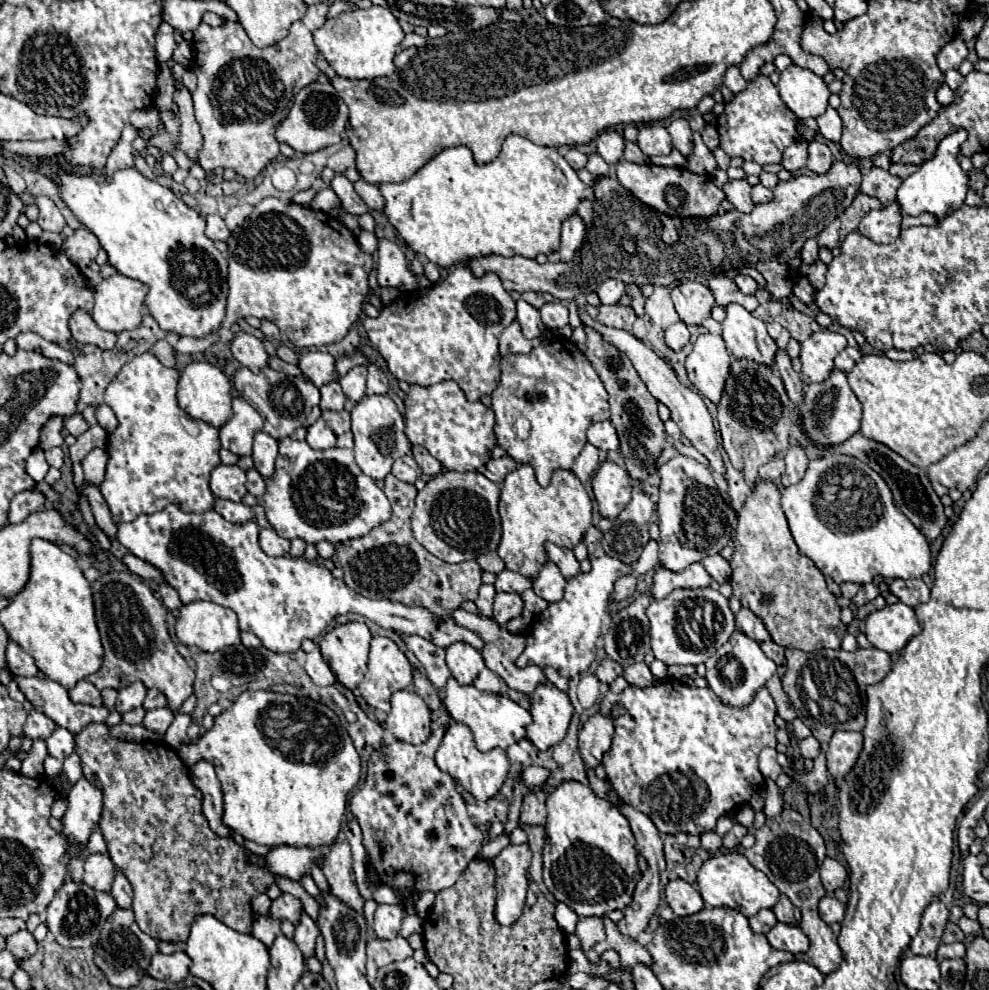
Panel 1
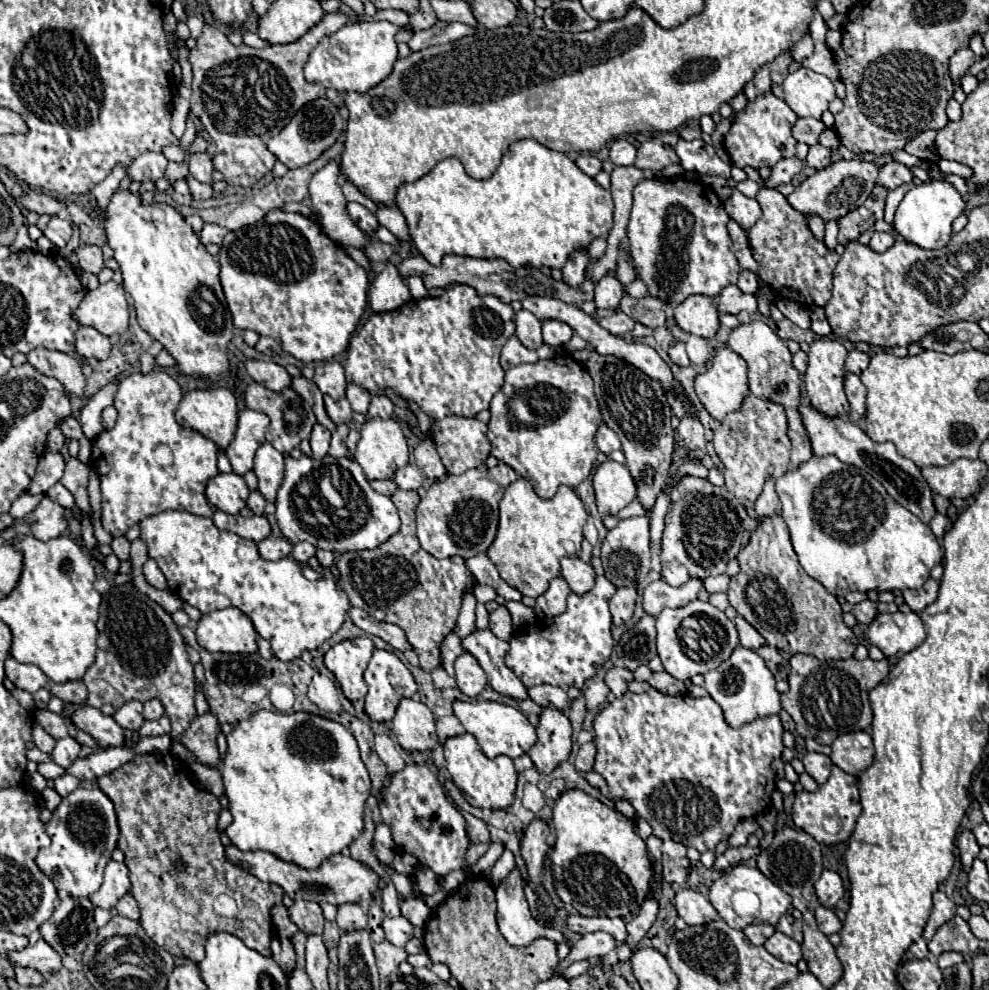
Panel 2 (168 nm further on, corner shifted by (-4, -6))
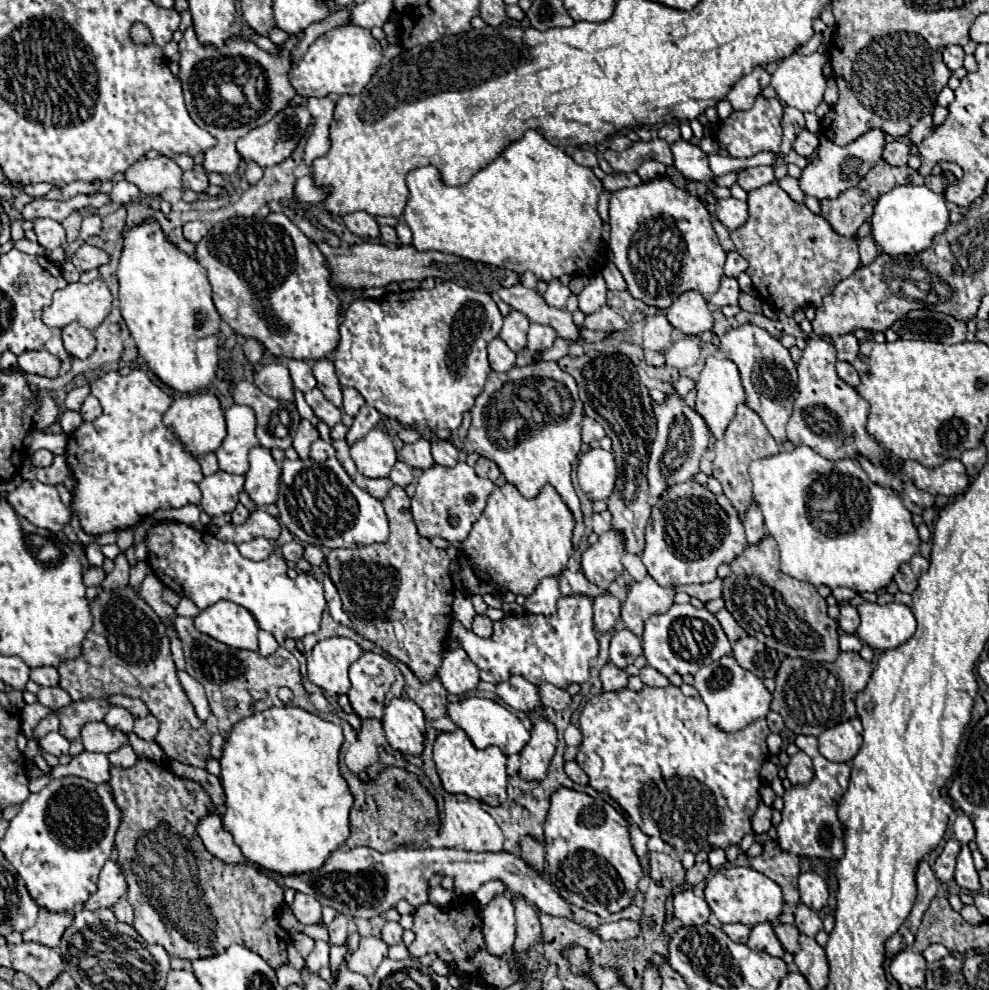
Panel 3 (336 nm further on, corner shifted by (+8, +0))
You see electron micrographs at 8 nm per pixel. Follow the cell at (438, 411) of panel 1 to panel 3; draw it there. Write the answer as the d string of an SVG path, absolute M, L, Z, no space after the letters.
M434 440L432 442L432 456L436 464L454 466L458 462L458 448L448 440Z

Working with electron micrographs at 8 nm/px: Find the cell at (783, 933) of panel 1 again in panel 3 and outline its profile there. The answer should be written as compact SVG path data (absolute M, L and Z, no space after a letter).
M762 922L762 924L756 924L752 930L750 930L750 938L746 942L748 948L752 950L760 950L760 952L766 952L770 956L778 956L782 958L784 956L784 950L772 930L772 924L770 922Z

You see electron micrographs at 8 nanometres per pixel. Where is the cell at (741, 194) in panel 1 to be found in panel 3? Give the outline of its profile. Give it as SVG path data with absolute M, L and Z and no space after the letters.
M726 198L716 202L716 218L728 228L736 230L748 220L748 206L736 198Z

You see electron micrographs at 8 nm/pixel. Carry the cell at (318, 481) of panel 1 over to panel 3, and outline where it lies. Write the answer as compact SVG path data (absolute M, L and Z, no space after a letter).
M338 458L324 462L284 460L280 498L276 502L282 524L304 544L324 548L356 548L388 538L388 520L382 502L358 488Z

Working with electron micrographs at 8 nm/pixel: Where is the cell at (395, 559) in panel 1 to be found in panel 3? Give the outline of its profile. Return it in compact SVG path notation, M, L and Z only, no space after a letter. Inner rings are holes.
M394 486L382 504L390 518L388 540L360 548L334 548L326 556L328 574L338 588L342 606L350 614L356 634L404 662L420 682L428 682L438 674L450 636L448 630L454 620L450 558L444 550L432 546L428 538L418 534L412 522L410 498L404 488ZM392 620L404 626L404 640L396 638Z

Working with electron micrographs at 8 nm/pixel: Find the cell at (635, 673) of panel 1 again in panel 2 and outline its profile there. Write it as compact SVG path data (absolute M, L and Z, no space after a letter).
M668 672L652 674L650 680L648 680L648 684L652 688L656 688L658 692L664 692L664 694L684 694L686 692L686 684L682 680L676 680Z

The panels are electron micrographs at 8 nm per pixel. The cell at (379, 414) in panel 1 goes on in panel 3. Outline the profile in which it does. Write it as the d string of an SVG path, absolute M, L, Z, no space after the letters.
M378 428L370 430L362 440L352 444L350 456L358 472L366 478L388 478L396 462L392 438Z

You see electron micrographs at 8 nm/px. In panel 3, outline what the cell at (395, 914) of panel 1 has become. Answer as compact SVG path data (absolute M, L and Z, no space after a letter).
M386 922L384 928L382 928L382 940L386 944L400 944L402 942L402 926L398 922Z

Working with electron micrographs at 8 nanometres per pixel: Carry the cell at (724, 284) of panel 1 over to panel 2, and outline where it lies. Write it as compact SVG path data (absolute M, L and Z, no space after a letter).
M728 286L718 296L718 310L724 314L734 314L734 316L738 316L740 312L754 314L758 310L756 296L748 296L740 292L738 286Z

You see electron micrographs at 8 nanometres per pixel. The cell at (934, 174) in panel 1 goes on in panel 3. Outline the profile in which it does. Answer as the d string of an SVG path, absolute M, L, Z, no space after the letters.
M896 186L888 194L880 196L878 204L874 206L874 214L870 218L870 236L874 238L876 246L888 256L912 256L926 250L932 244L934 236L948 228L948 214L950 212L942 194L936 194L926 186Z

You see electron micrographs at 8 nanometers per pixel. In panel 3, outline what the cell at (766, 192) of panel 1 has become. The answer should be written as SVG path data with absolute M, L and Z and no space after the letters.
M770 182L766 186L760 186L758 190L748 192L748 212L750 212L748 222L738 230L730 232L730 238L736 250L748 260L746 274L752 278L758 298L790 318L794 316L796 310L804 310L808 306L818 308L822 304L822 298L828 296L840 280L848 278L860 266L858 242L870 236L868 222L864 222L854 236L840 236L832 230L824 216L810 212L800 202L794 202L776 182Z

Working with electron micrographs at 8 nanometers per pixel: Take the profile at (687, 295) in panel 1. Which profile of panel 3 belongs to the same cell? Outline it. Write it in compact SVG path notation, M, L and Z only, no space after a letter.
M684 292L668 310L668 320L670 324L688 334L688 336L698 336L714 326L714 316L708 310L708 304L700 292Z

